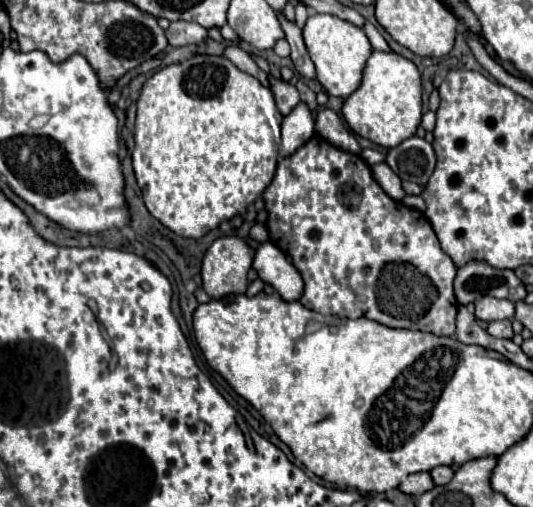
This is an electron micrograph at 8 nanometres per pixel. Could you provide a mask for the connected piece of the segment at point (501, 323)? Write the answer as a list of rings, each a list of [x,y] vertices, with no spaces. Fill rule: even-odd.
[[[495,320],[487,326],[487,332],[495,338],[511,338],[513,330],[511,330],[511,322],[509,320]]]

